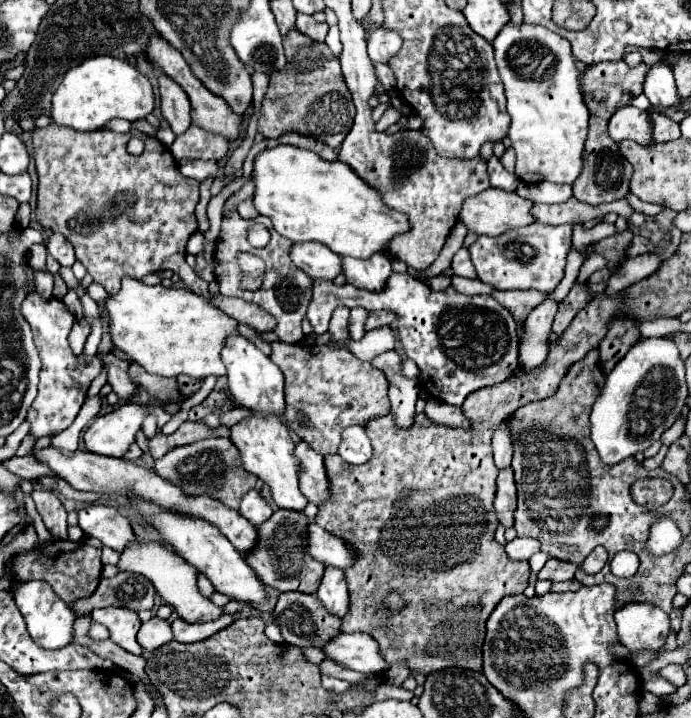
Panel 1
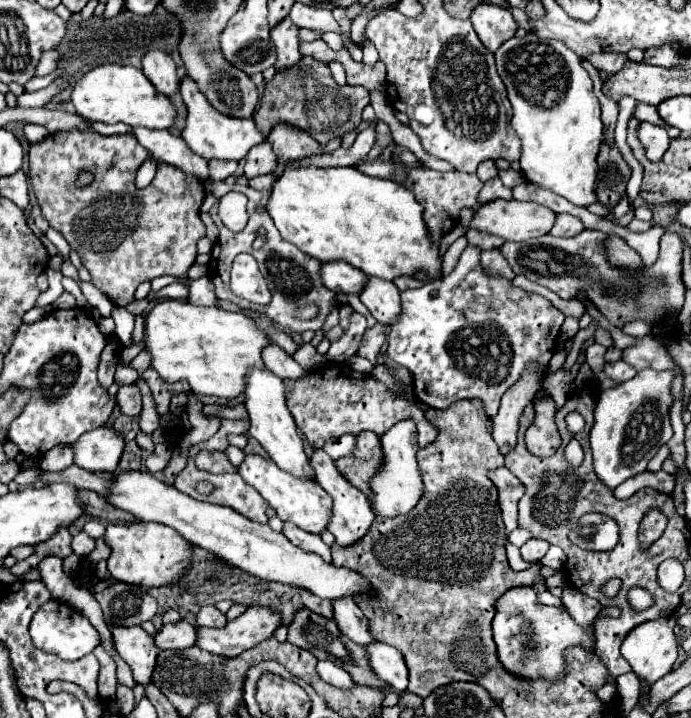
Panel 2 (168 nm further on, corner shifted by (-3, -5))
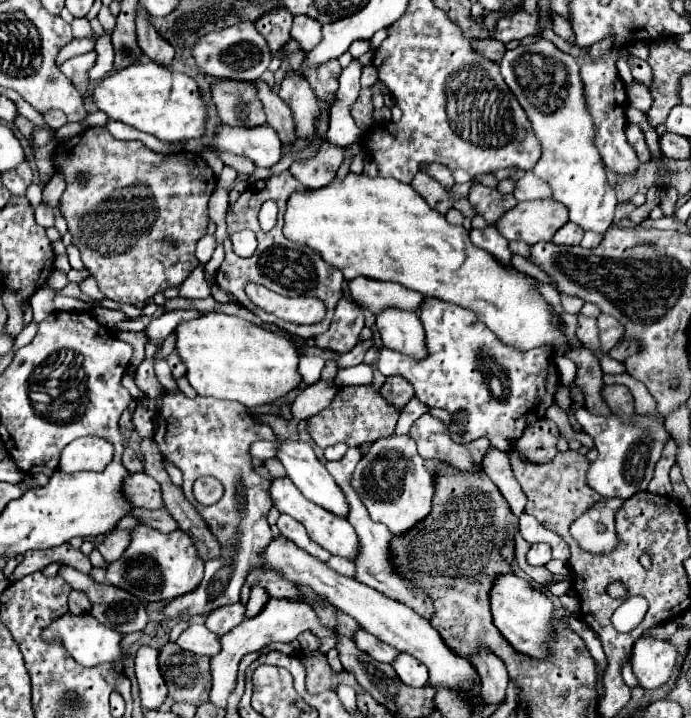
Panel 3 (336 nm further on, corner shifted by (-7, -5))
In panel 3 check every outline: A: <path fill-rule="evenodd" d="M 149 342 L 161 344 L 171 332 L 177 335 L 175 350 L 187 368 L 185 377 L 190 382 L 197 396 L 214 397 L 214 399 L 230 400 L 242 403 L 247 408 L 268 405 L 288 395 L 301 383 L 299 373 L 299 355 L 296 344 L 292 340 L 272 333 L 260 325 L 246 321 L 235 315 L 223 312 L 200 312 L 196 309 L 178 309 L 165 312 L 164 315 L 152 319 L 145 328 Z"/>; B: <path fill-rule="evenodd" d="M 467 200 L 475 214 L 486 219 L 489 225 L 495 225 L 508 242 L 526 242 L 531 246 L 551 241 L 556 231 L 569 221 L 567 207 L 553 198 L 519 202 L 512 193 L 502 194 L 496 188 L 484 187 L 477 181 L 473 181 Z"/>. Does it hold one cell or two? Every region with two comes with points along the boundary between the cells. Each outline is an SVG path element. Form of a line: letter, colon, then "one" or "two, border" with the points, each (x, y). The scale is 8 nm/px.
A: two, border (206, 313), (194, 318), (183, 319), (174, 328), (175, 331)
B: two, border (518, 201), (506, 212), (495, 224)

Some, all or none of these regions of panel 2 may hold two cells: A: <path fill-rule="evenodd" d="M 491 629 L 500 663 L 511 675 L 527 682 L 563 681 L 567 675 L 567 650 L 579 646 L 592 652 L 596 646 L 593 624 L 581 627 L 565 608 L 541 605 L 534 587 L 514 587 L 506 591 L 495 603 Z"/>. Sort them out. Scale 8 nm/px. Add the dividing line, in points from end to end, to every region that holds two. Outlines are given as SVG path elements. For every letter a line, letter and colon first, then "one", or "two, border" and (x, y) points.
A: one

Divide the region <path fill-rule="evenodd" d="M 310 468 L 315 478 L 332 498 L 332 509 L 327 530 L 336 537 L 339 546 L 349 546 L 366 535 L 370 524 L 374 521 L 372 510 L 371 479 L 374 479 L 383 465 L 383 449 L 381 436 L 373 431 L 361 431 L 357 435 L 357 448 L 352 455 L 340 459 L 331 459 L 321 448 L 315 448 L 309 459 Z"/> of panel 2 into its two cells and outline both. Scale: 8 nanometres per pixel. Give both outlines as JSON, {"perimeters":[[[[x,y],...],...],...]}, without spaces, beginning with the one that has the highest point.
{"perimeters":[[[[361,431],[355,453],[335,460],[335,464],[342,477],[372,501],[370,482],[383,465],[381,436],[373,431]]],[[[314,449],[314,453],[312,453],[309,459],[309,464],[310,468],[314,470],[315,478],[322,489],[332,498],[333,504],[330,510],[327,530],[336,537],[335,541],[339,546],[349,546],[352,543],[356,543],[366,535],[370,524],[374,521],[375,512],[372,510],[372,501],[369,501],[362,491],[353,487],[352,484],[342,477],[342,474],[338,472],[336,467],[335,459],[331,459],[323,449]]]]}

